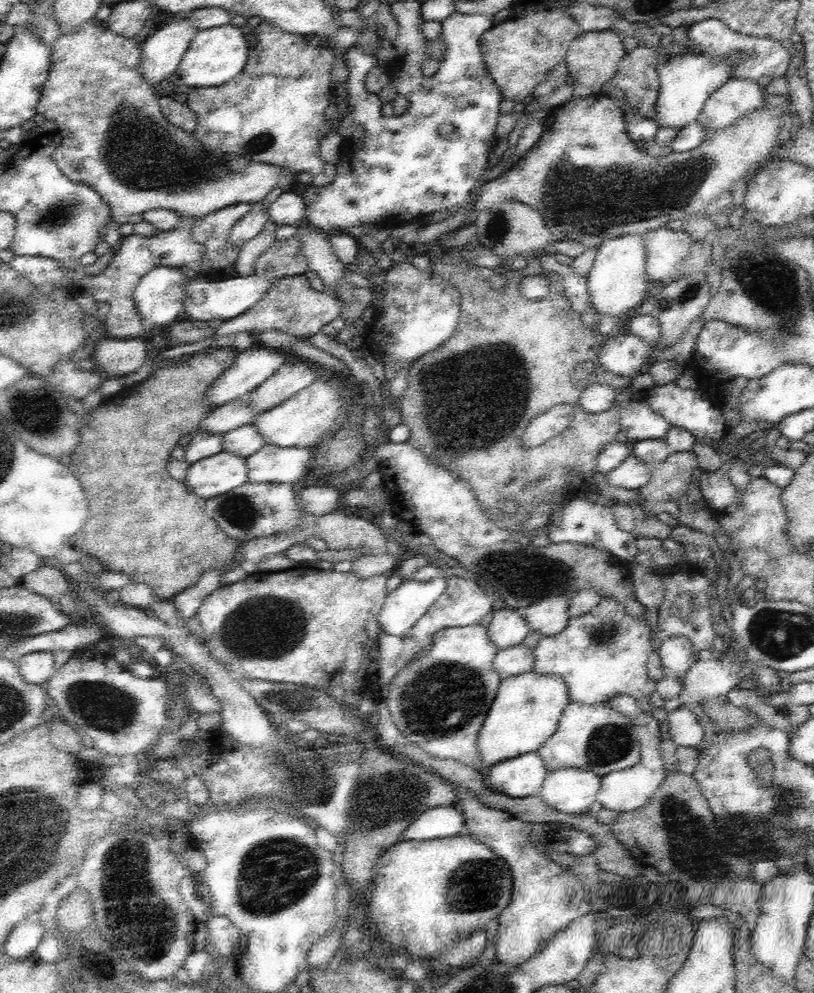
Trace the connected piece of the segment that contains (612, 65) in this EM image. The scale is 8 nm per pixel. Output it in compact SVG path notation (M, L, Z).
M594 30L594 32L583 32L573 40L565 56L565 61L570 76L574 80L574 98L599 94L602 86L611 82L619 68L619 63L627 53L624 43L622 43L622 37L621 33L613 30Z

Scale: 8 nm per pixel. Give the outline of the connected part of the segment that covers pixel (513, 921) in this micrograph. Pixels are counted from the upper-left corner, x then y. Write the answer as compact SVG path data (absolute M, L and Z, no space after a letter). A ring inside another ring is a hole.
M464 788L460 790L460 802L462 812L466 816L466 828L470 830L470 834L475 840L484 842L497 856L506 860L510 865L512 873L513 888L510 904L498 914L498 922L500 922L500 930L498 930L498 944L496 944L496 956L498 960L508 962L508 964L522 964L528 960L537 950L540 950L559 930L569 926L574 920L582 916L592 913L592 907L588 904L588 894L584 892L583 884L566 868L554 862L548 857L542 849L534 848L532 842L532 834L530 832L530 824L516 820L514 816L510 816L508 812L502 812L498 808L488 808L482 806L474 792Z

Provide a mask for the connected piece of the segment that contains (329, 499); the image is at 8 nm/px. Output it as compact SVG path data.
M312 484L300 492L298 505L302 510L315 515L328 514L336 508L341 496L342 490L336 490L336 484L332 484L332 486Z

